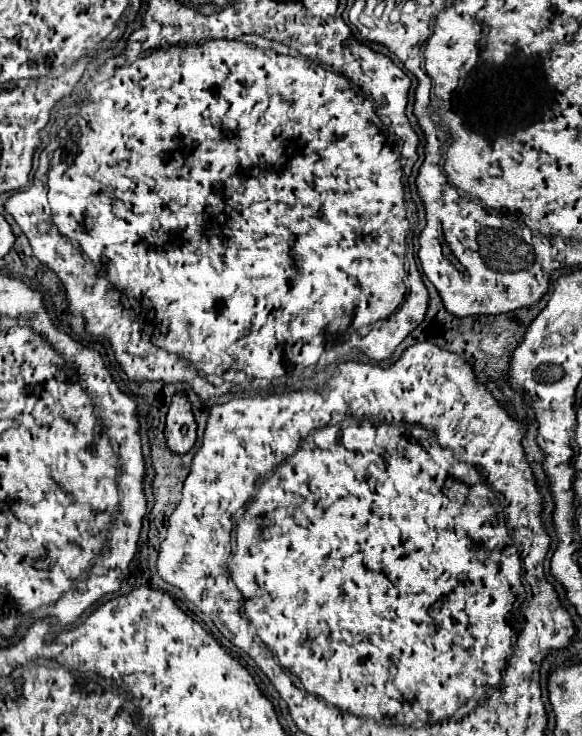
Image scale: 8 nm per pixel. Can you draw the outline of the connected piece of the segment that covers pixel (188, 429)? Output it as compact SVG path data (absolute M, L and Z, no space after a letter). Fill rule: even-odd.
M177 392L173 396L173 404L169 408L167 424L165 424L165 438L169 448L179 454L189 452L197 438L195 430L197 430L197 424L191 412L191 402L185 392Z

